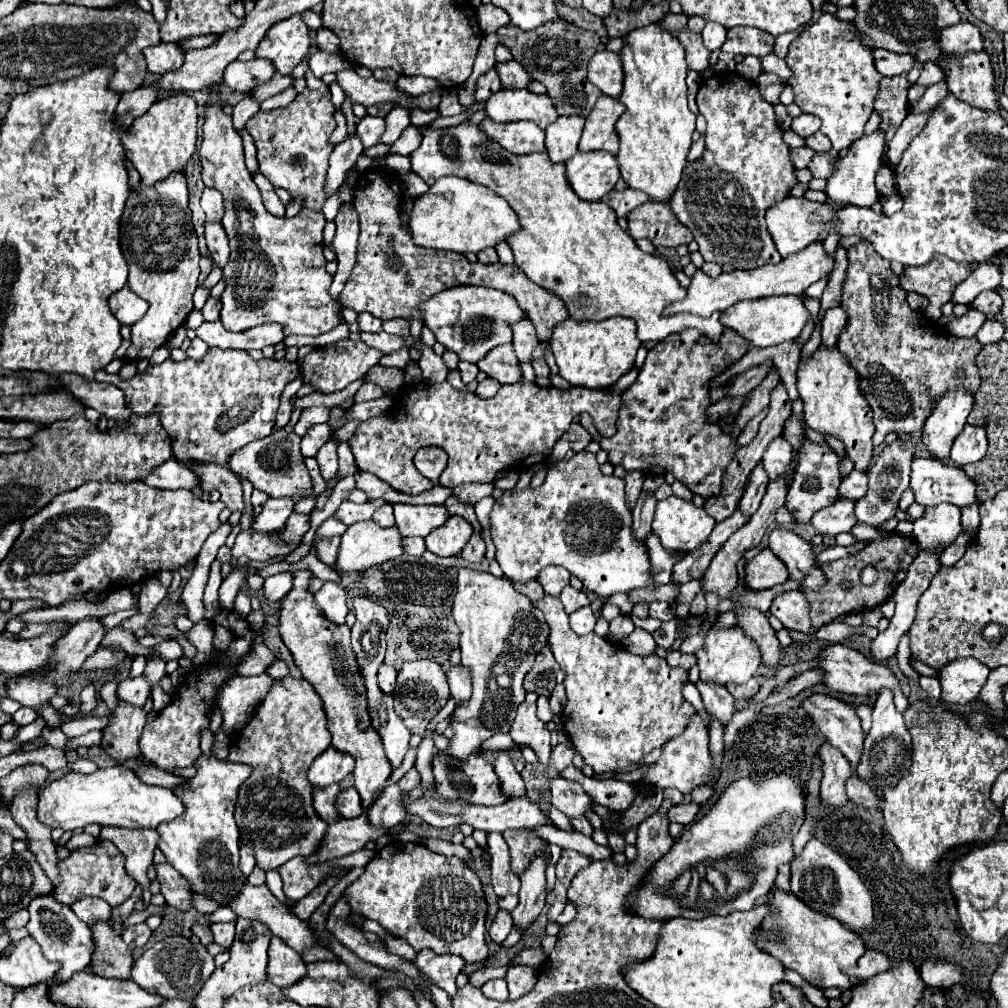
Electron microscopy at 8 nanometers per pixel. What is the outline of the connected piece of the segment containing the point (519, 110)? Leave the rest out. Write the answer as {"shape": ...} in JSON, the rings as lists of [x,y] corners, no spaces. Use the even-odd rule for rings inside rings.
{"shape":[[[501,88],[485,102],[485,112],[495,122],[519,122],[531,120],[539,128],[547,128],[557,120],[557,112],[549,96],[537,96],[529,90]]]}

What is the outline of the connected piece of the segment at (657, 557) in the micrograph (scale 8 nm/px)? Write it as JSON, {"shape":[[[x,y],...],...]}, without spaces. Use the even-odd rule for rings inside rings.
{"shape":[[[649,534],[645,540],[645,546],[649,550],[649,564],[654,581],[658,585],[671,582],[671,568],[677,560],[683,558],[681,552],[669,552],[659,544],[659,538],[655,534]]]}

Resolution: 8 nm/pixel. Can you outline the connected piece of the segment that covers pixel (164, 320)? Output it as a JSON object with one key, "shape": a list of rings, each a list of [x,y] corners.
{"shape":[[[173,172],[167,180],[155,184],[155,188],[131,188],[121,216],[121,252],[129,264],[129,288],[149,304],[145,316],[131,326],[131,346],[127,350],[129,360],[141,360],[161,348],[169,340],[169,334],[173,334],[193,310],[201,256],[187,206],[187,180],[183,172]]]}

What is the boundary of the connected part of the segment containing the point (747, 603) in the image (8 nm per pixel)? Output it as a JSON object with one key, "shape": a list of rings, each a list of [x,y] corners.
{"shape":[[[788,579],[783,584],[775,585],[773,588],[761,590],[757,592],[748,591],[741,599],[741,605],[745,607],[757,608],[763,613],[767,613],[771,607],[773,599],[785,592],[791,590],[799,590],[800,582]]]}

